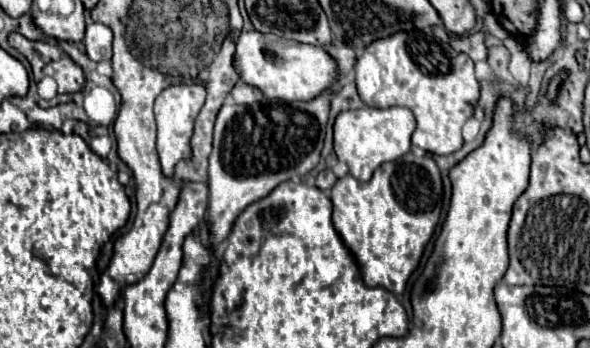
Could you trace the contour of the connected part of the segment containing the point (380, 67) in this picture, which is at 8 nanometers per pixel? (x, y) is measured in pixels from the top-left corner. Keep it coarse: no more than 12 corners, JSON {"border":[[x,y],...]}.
{"border":[[426,33],[370,43],[368,107],[408,107],[412,143],[450,155],[480,99],[474,61]]}

